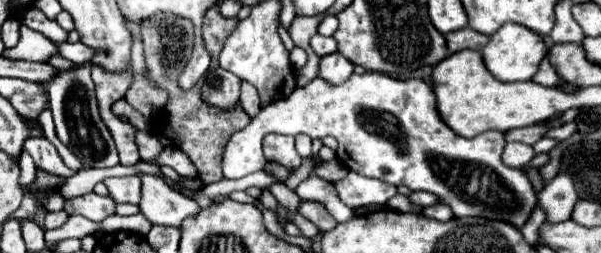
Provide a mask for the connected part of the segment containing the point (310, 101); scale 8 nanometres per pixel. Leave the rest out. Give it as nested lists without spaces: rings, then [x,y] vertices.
[[[367,71],[365,75],[353,73],[343,85],[315,79],[295,89],[289,97],[263,107],[245,129],[231,135],[221,163],[225,179],[241,179],[263,169],[259,145],[267,133],[303,133],[311,139],[331,135],[339,143],[337,159],[347,169],[391,185],[407,185],[411,191],[435,193],[453,209],[455,217],[477,215],[523,227],[537,205],[527,173],[501,163],[503,133],[485,131],[473,139],[459,137],[441,121],[431,87],[419,79],[399,81]]]

